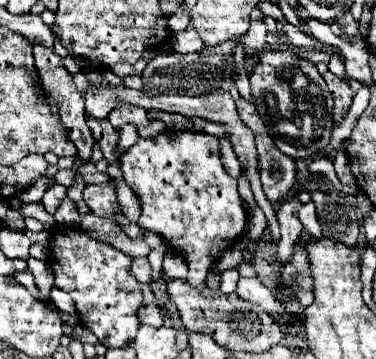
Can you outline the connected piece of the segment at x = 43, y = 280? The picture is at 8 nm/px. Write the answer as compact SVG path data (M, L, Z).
M29 259L27 267L31 269L33 277L35 277L35 285L43 295L43 301L53 303L51 301L51 287L53 287L53 271L49 269L49 265L45 261L37 261L37 259Z

